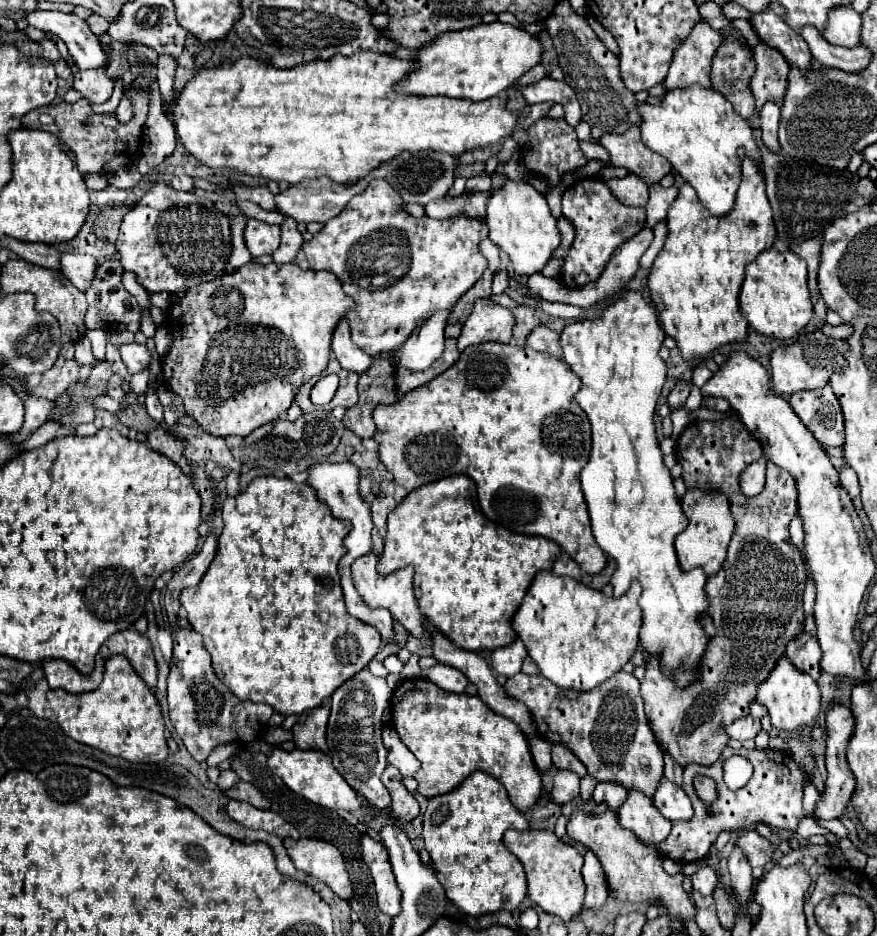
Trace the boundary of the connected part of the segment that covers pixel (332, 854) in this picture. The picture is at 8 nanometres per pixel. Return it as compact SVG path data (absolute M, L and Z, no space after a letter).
M284 839L286 851L296 869L324 881L340 899L352 897L352 881L344 867L342 853L322 839Z

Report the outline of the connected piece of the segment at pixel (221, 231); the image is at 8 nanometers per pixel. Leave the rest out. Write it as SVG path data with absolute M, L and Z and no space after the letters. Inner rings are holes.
M156 183L134 205L134 209L124 215L116 249L122 257L122 267L136 273L138 283L148 293L176 293L182 287L196 287L204 281L214 281L226 267L230 255L228 241L230 221L224 213L216 211L210 199L198 197L192 191L176 191L166 183ZM198 239L204 241L204 257ZM182 269L186 269L186 273ZM192 269L196 273L192 273Z

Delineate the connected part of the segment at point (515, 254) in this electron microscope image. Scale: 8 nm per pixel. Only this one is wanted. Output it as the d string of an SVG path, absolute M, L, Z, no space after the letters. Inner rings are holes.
M508 181L504 189L494 191L488 201L486 225L490 229L488 237L496 243L512 261L512 269L518 277L530 277L534 273L542 273L548 261L554 257L554 251L560 245L560 231L556 227L556 219L552 217L546 199L526 183Z

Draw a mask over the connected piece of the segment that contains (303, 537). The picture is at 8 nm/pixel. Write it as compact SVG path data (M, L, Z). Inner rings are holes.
M256 477L246 491L224 501L222 517L224 529L210 571L202 577L202 583L180 593L190 627L202 635L216 677L238 699L266 703L280 715L300 715L320 707L382 649L378 631L354 619L344 605L338 561L346 551L342 541L350 523L334 519L330 509L314 499L310 485L298 485L286 477Z

